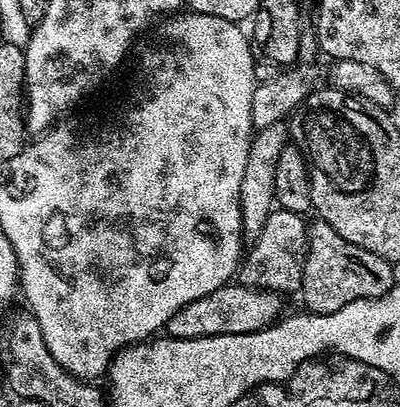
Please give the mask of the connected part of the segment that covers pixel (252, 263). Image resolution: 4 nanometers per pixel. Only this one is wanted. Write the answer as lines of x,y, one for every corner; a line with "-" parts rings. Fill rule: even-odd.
273,209
262,232
247,247
238,271
238,278
245,286
258,290
272,290
281,296
288,296
291,290
300,290
304,279
308,256
309,223
301,215
289,210

